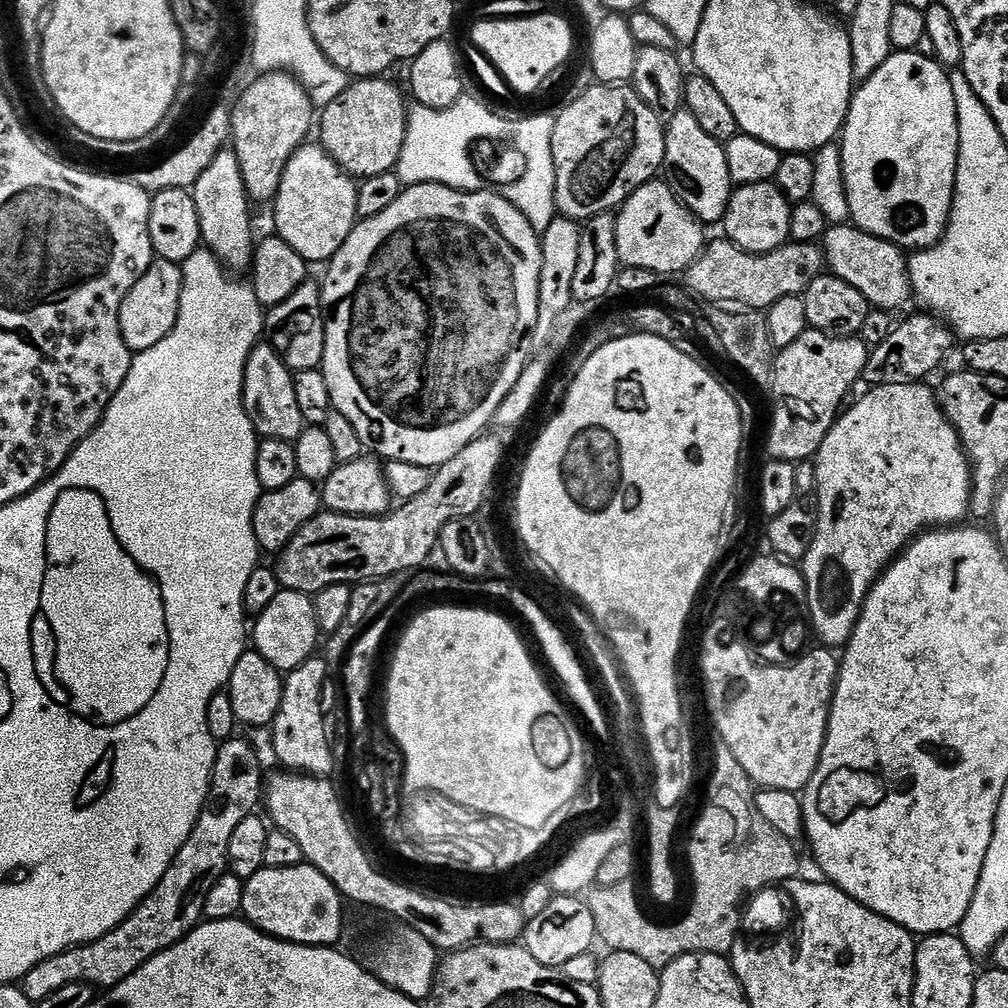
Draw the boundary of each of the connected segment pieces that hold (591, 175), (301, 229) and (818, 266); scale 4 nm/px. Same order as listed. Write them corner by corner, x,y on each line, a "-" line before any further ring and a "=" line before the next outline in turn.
593,83
576,100
568,100
560,113
555,113
554,134
552,135
552,157
556,179
556,211
570,220
583,222
593,220
603,212
619,209
628,198
647,184
657,179
664,166
666,138
665,121
642,98
636,89
618,84
=
319,143
301,144
290,158
276,191
275,235
294,246
294,250
298,250
300,257
308,261
309,265
323,265
334,254
338,254
358,223
357,187
357,181
343,172
=
727,238
719,239
705,247
686,273
687,291
701,301
713,300
720,304
716,306
739,306
744,310
770,309
774,302
782,302
782,298
787,296
803,297
806,286
810,286
810,282
814,282
814,278
818,278
826,268
819,243
789,242
778,250
754,254
742,250

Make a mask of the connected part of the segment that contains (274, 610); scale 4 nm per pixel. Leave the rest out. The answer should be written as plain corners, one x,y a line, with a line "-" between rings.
282,590
274,598
274,602
270,602
270,606
266,606
266,610
262,610
260,615
255,617
254,624
256,629
253,632
251,629
250,640
251,643
252,640
256,643
253,644
255,651
281,674
292,672
302,666
302,662
313,659
315,652
312,651
315,648
317,651
322,640
318,618
314,618
314,602
307,592

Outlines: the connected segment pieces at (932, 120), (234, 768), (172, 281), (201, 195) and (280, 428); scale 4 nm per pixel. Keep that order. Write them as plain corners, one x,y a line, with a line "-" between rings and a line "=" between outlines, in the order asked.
919,50
911,52
893,51
890,58
886,58
886,62
882,62
882,66
878,66
878,70
874,70
874,74
870,74
868,80
863,81
852,93
852,105
848,107
848,116
844,120
842,135
839,137
840,153
842,154
842,170
844,171
844,192
848,195
848,214
851,223
861,228
864,232
874,234
883,240
889,240
891,244
897,244
902,250
919,250
921,248
932,248
940,239
944,237
944,227
948,224
948,216
952,212
952,195
956,189
956,171
958,170
958,106
954,102
954,90
948,81
949,73
943,64
931,55
925,54
=
239,738
223,741
216,750
212,781
208,787
204,809
198,814
198,822
190,838
186,838
182,850
178,850
162,882
158,882
158,886
154,886
152,893
110,934
89,944
67,948
65,952
54,958
46,958
46,962
38,962
38,966
34,966
34,970
26,973
22,981
26,998
35,1002
47,998
49,994
54,994
57,990
62,990
62,986
71,984
91,984
97,990
115,988
126,978
130,978
130,974
137,972
143,964
150,962
150,958
154,958
159,952
165,952
168,948
173,948
178,941
189,936
193,928
201,923
206,906
206,894
210,894
214,882
218,882
218,878
222,878
228,872
230,837
234,835
235,828
242,823
242,818
253,815
255,808
252,807
261,803
265,787
266,772
260,769
260,756
256,753
255,746
=
156,258
146,274
142,274
138,282
134,282
130,294
126,294
120,307
120,329
126,346
133,354
150,350
150,346
156,346
174,328
174,322
178,318
183,277
181,265
=
225,150
206,166
202,178
190,189
194,198
194,206
198,206
198,222
203,247
213,252
225,269
247,269
254,255
254,239
252,240
252,212
246,184
242,178
242,170
238,166
236,153
=
267,342
257,343
256,349
252,351
246,362
246,370
244,371
244,409
250,422
256,428
257,437
294,442
304,433
306,425
294,398
293,375
284,365
279,354
273,350
271,344

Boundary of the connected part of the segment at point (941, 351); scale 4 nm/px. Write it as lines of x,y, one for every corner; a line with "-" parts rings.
924,312
918,314
902,324
897,323
887,338
869,351
861,376
863,383
866,382
868,386
873,387
884,384
913,384
926,379
924,377
939,366
952,340
954,341
953,333
946,324
938,321
934,316

